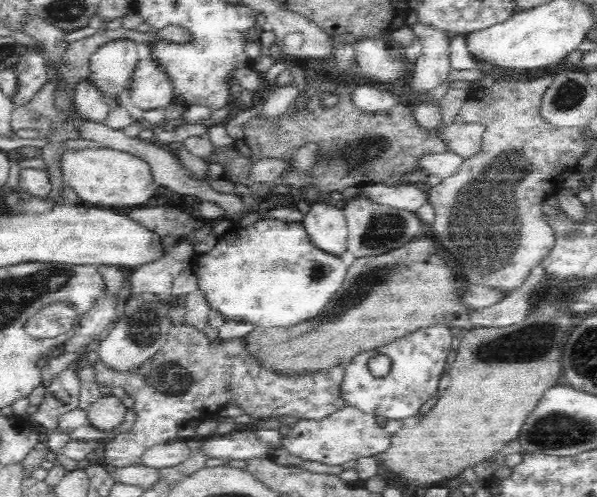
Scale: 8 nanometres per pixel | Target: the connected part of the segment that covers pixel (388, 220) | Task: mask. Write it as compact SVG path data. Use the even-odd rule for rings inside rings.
M359 196L340 204L347 224L347 250L356 258L375 257L411 243L420 232L421 221L415 213L371 203Z

